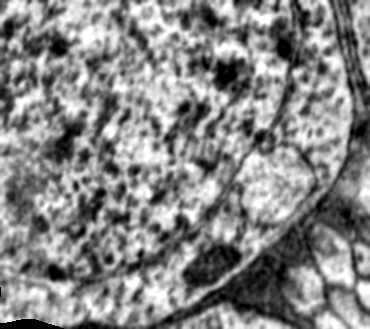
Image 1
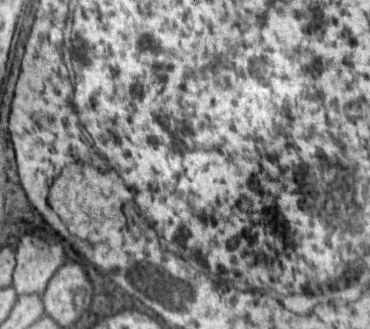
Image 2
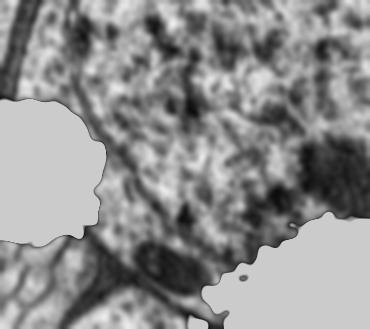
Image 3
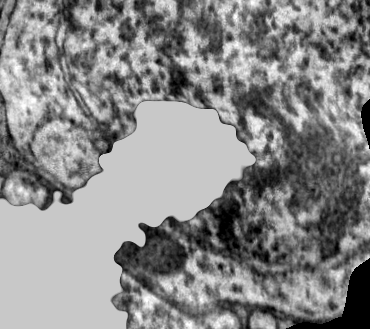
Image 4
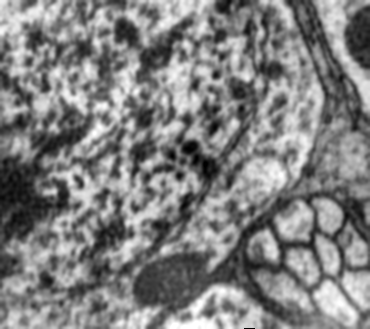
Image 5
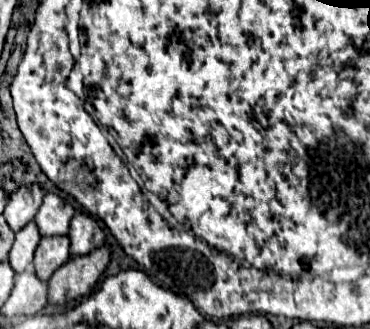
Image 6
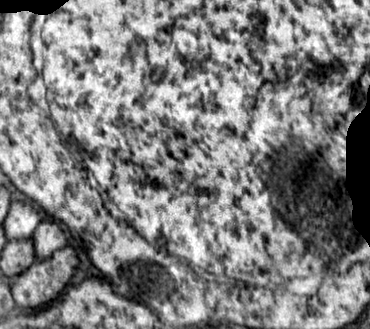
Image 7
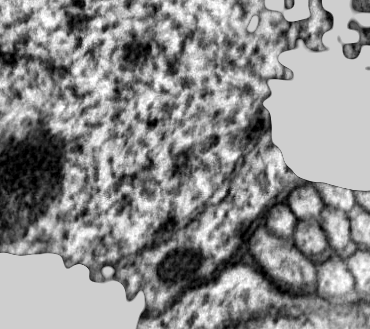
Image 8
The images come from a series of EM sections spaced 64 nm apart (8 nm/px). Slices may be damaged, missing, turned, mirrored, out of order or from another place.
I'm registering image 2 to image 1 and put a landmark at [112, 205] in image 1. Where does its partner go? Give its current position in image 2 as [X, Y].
[252, 223]

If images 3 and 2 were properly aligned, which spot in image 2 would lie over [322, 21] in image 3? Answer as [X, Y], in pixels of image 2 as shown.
[317, 39]

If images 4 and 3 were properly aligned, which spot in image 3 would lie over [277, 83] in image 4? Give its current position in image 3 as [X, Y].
[294, 96]

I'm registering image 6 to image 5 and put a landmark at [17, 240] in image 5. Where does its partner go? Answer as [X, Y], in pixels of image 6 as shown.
[329, 218]

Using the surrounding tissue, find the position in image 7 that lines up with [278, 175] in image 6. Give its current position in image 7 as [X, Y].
[240, 187]

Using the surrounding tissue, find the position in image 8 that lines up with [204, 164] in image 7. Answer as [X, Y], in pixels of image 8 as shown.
[127, 152]

